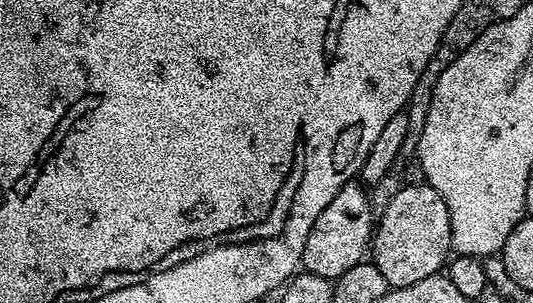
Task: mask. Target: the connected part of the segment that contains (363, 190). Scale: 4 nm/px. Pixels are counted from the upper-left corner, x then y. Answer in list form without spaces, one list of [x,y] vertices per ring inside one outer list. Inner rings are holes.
[[[354,180],[346,182],[344,188],[332,196],[332,204],[316,216],[316,224],[312,224],[308,240],[304,240],[301,265],[305,273],[331,280],[344,276],[348,268],[356,268],[356,264],[367,257],[375,229],[376,215],[370,206],[367,187]]]

